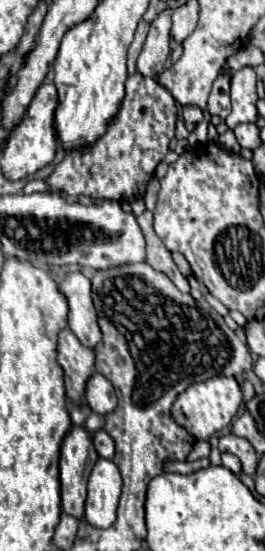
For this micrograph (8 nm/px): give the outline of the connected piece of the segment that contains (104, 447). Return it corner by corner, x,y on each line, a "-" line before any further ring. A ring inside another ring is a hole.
98,430
94,434
94,446
102,458
114,458
114,440
108,436
106,430

